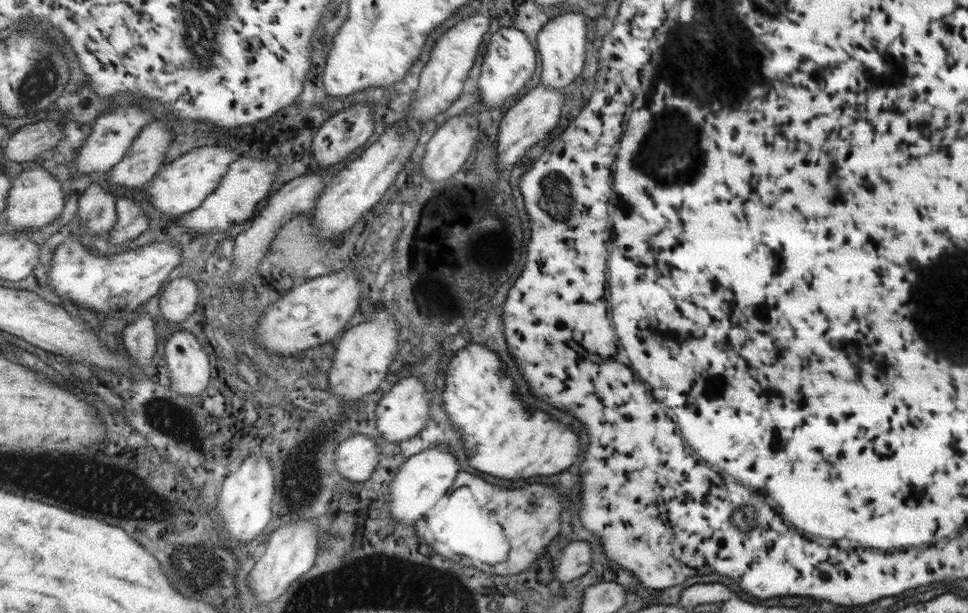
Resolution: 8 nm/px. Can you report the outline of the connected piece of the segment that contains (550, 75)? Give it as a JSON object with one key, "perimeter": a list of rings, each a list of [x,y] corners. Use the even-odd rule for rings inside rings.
{"perimeter":[[[564,11],[559,17],[548,21],[537,34],[540,56],[540,82],[550,90],[560,90],[574,82],[584,68],[584,52],[586,52],[586,24],[584,12]]]}

